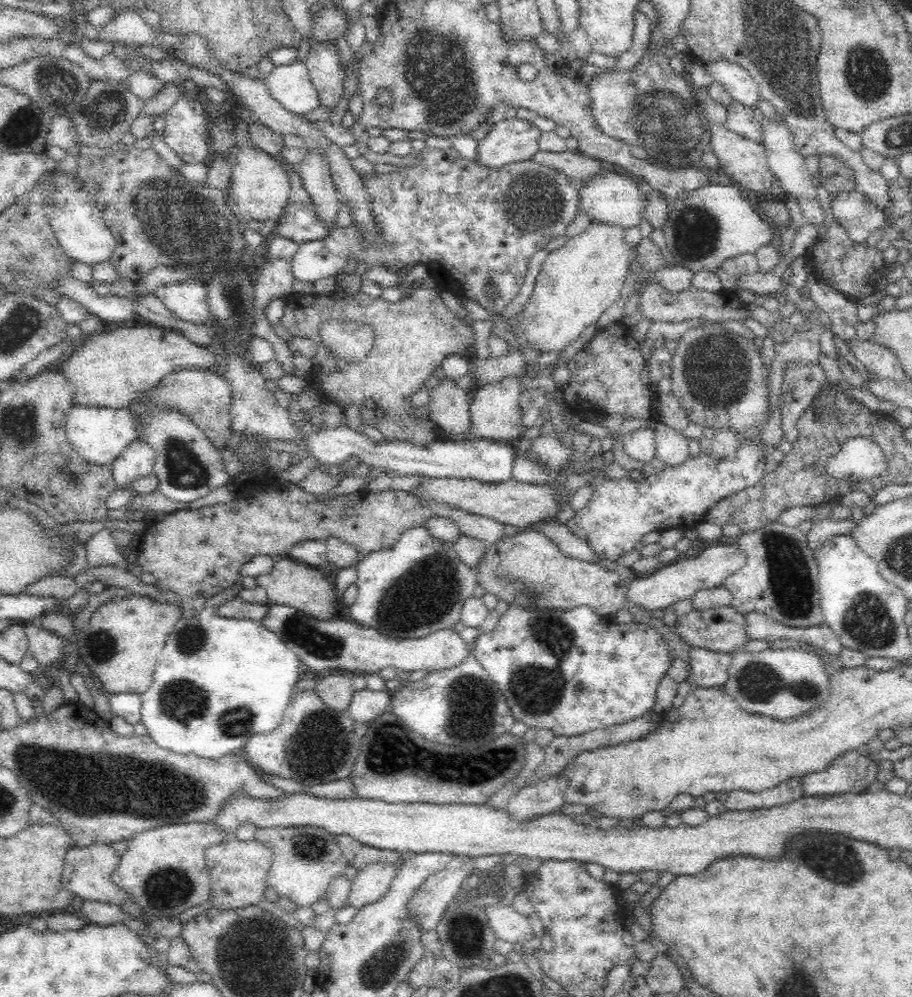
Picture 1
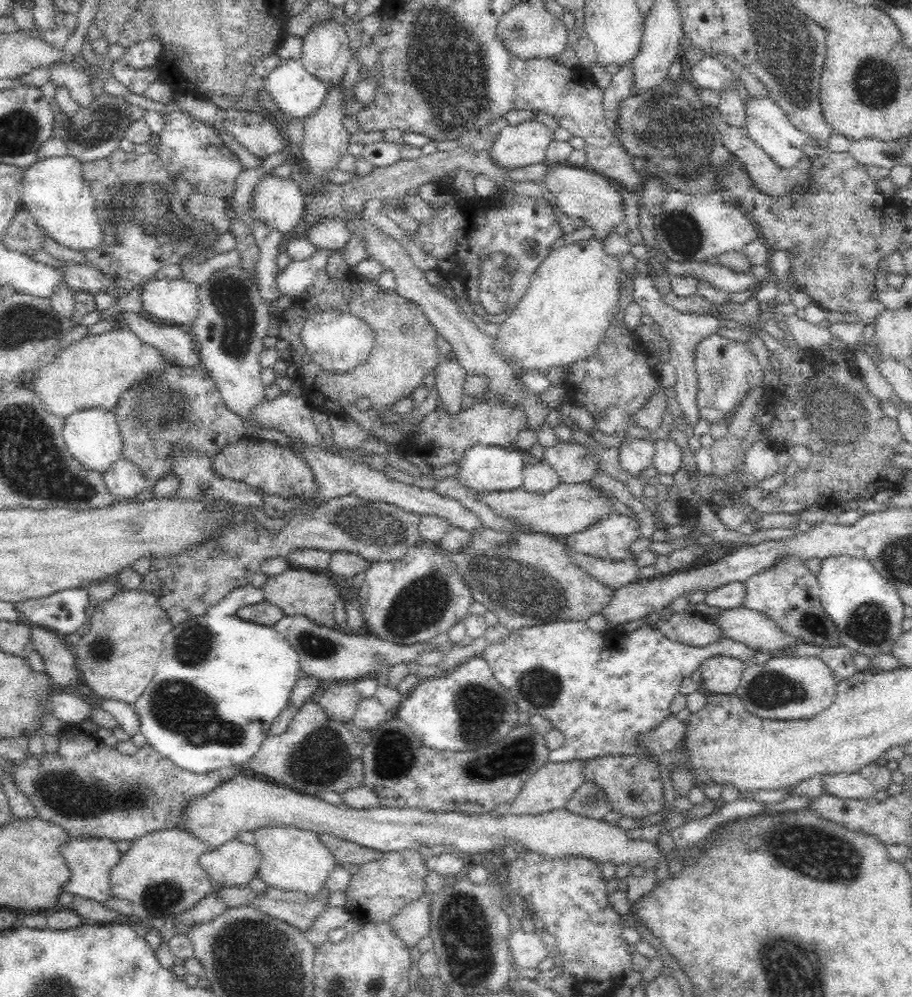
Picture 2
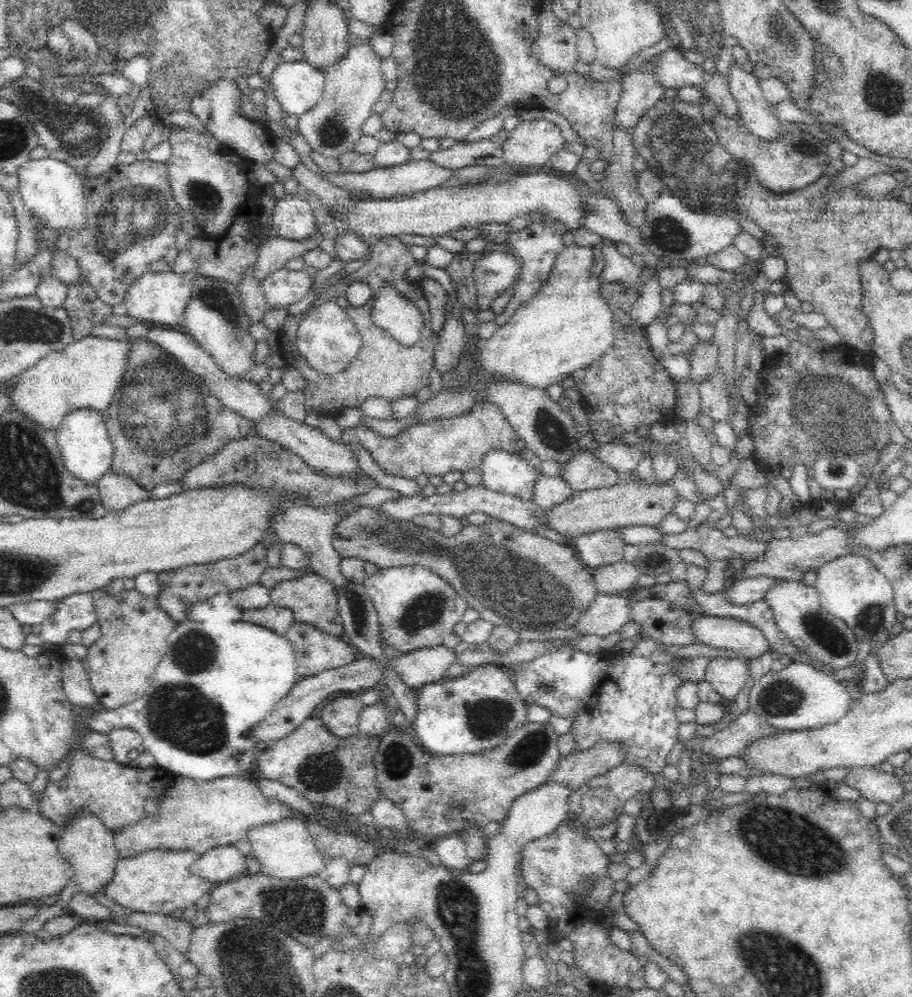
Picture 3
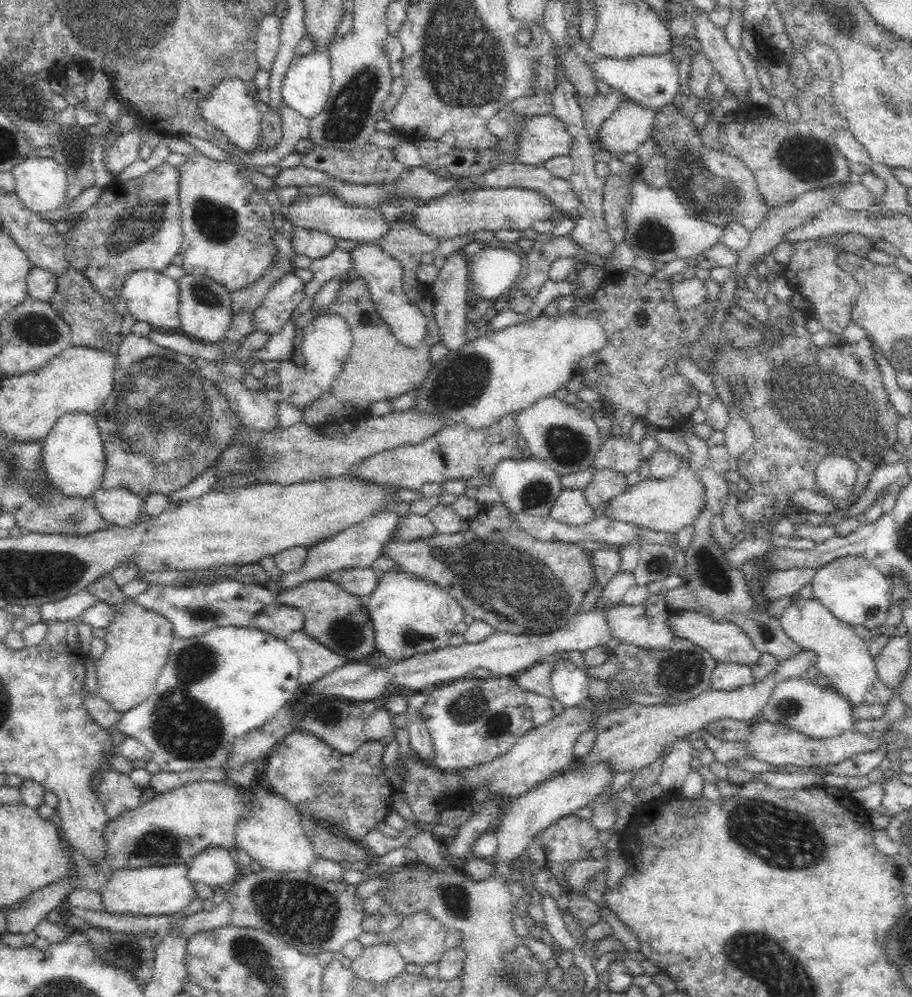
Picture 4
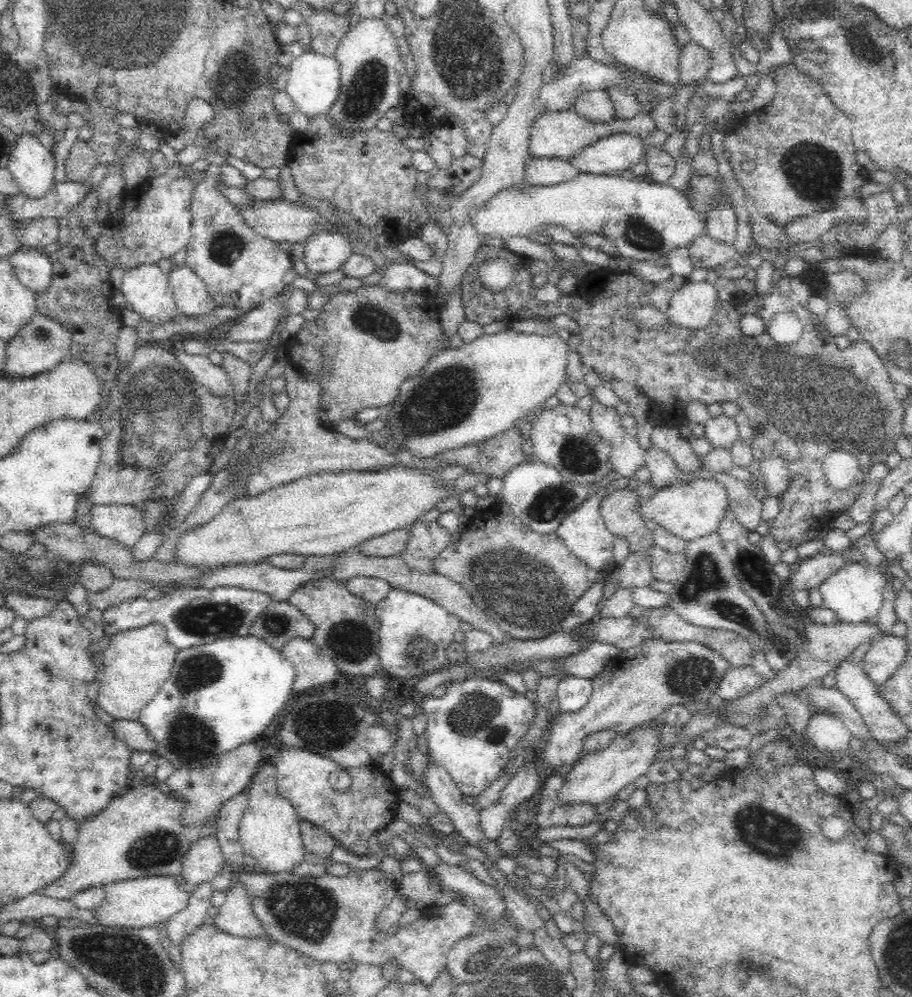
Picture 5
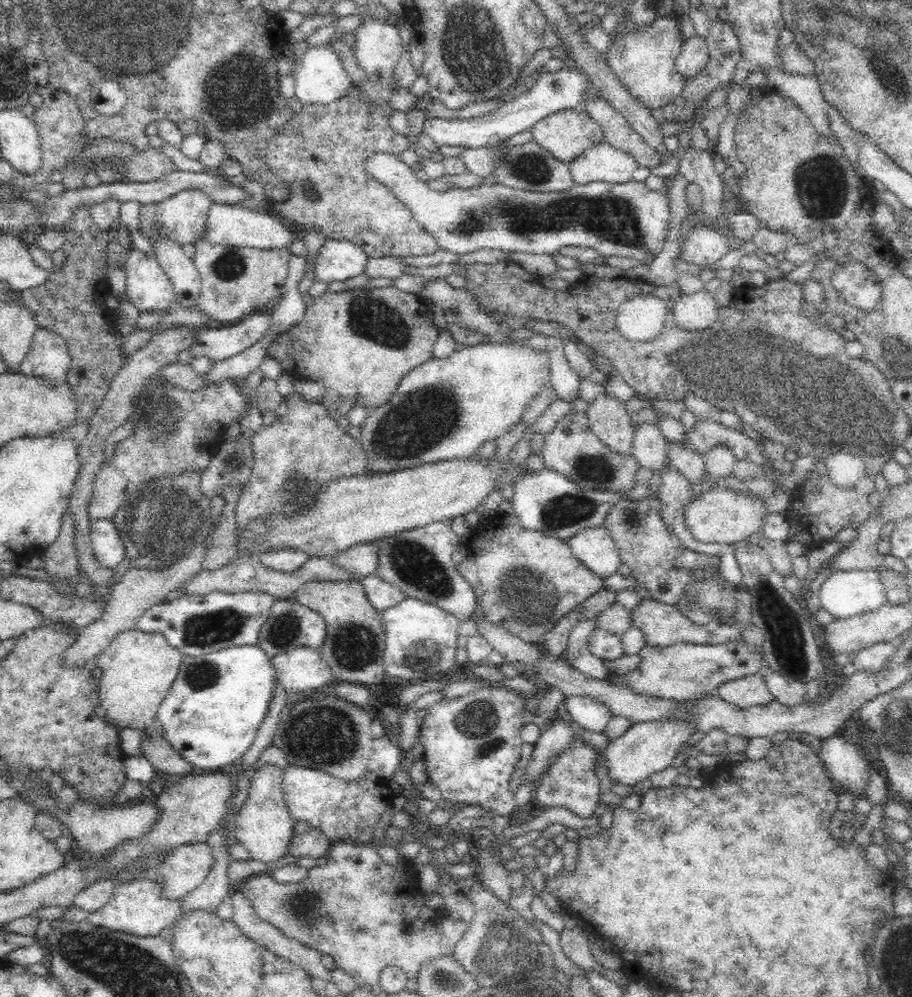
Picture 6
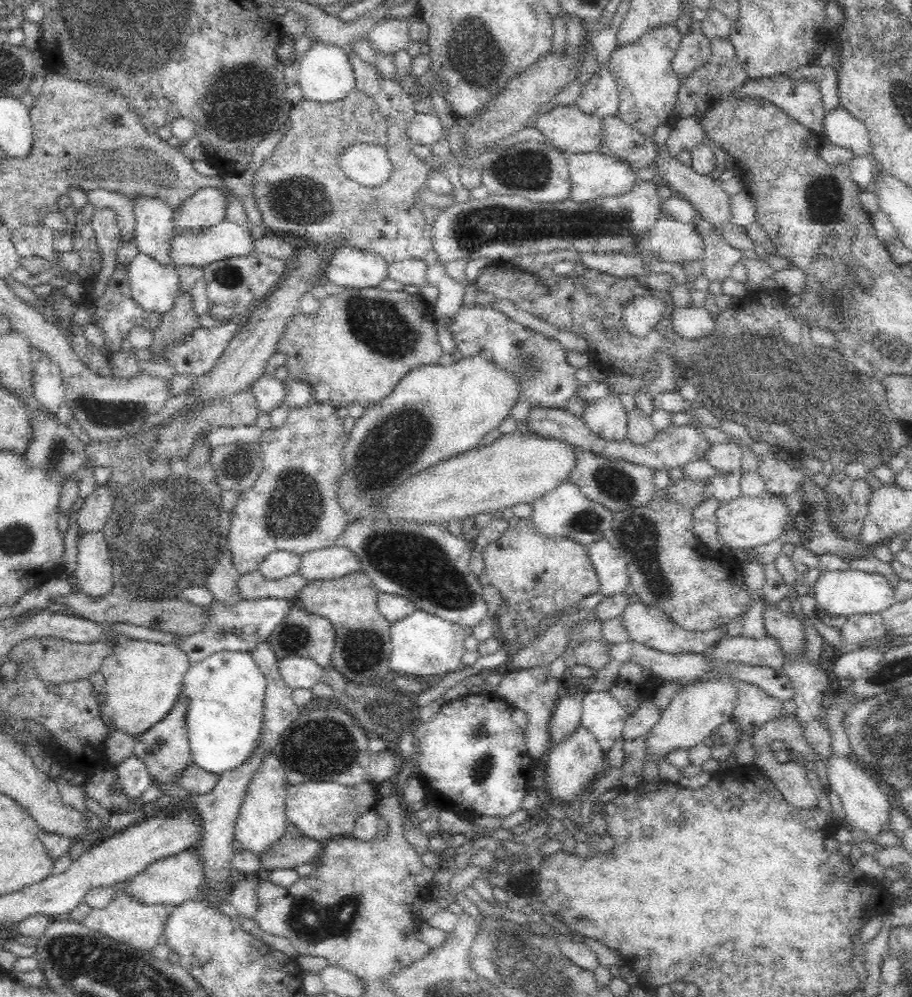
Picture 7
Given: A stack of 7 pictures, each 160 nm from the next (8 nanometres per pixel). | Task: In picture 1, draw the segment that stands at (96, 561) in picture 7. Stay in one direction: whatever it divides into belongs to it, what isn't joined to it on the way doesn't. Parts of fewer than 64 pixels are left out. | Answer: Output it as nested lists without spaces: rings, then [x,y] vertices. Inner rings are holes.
[[[137,439],[111,465],[116,485],[123,489],[134,480],[153,475],[155,461],[155,451],[144,440]]]

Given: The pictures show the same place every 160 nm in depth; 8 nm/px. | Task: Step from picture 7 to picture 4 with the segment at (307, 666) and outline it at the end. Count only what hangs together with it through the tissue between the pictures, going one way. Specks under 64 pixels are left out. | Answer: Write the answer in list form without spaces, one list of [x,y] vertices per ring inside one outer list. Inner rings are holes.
[[[304,630],[289,634],[285,641],[297,652],[300,685],[312,684],[325,674],[348,663],[346,656],[326,647]]]

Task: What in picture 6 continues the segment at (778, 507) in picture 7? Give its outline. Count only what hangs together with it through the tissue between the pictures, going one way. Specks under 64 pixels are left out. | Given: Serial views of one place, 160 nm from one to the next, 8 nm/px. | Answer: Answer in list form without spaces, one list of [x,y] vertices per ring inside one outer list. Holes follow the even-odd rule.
[[[719,486],[691,498],[688,504],[684,504],[682,510],[684,510],[684,524],[698,542],[717,542],[728,545],[746,540],[753,532],[762,532],[764,518],[768,514],[760,499]]]

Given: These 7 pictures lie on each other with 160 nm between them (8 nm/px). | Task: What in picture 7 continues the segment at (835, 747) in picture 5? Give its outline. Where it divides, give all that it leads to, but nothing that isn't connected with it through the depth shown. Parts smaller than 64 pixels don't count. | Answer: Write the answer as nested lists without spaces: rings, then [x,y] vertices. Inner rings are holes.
[[[832,750],[825,760],[826,782],[830,790],[840,796],[845,811],[845,818],[854,827],[863,830],[870,836],[872,842],[890,824],[890,803],[886,794],[880,790],[878,780],[872,776],[872,771],[859,762],[854,756],[846,758]]]

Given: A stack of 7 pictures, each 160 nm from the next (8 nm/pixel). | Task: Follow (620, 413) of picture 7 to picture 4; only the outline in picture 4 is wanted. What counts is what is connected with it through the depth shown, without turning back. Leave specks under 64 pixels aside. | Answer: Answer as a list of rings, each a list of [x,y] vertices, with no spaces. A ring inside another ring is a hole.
[[[610,437],[596,452],[593,466],[627,476],[637,472],[643,458],[645,455],[641,453],[637,442],[629,437]]]

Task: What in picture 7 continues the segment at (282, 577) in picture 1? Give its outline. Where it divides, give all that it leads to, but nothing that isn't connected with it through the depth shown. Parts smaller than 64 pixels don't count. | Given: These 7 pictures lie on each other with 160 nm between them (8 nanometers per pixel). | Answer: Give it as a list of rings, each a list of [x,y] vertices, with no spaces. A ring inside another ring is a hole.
[[[356,572],[336,580],[313,580],[300,590],[300,606],[309,613],[327,618],[335,632],[335,645],[330,657],[329,666],[339,672],[348,682],[362,685],[379,685],[391,687],[394,675],[390,672],[389,658],[391,653],[390,622],[382,616],[377,607],[377,588],[366,574]]]

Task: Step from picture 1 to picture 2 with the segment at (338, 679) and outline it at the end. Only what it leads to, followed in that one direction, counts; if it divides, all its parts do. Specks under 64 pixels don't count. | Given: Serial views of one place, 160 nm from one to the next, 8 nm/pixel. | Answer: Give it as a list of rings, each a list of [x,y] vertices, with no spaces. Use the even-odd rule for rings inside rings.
[[[330,682],[330,686],[322,688],[320,694],[316,694],[316,701],[330,719],[342,722],[350,722],[356,712],[360,695],[355,684],[342,684]]]

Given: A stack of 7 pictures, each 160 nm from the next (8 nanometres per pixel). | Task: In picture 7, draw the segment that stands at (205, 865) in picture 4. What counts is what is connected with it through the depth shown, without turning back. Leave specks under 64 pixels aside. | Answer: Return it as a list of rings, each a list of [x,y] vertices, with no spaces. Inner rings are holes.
[[[185,850],[161,858],[150,864],[140,874],[128,879],[123,890],[148,905],[166,904],[176,907],[185,904],[185,902],[196,899],[200,893],[200,884],[202,884],[204,874],[200,859],[196,850],[192,852]]]

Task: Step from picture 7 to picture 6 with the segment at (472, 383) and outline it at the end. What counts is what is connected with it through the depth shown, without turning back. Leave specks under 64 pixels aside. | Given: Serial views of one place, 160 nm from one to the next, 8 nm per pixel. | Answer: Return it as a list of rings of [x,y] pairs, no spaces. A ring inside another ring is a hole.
[[[522,340],[482,341],[480,344],[458,346],[454,353],[447,358],[433,358],[423,362],[404,376],[396,392],[390,397],[388,404],[382,404],[382,406],[369,411],[369,418],[360,427],[361,437],[359,440],[362,441],[366,455],[370,458],[367,473],[396,472],[398,469],[415,468],[424,464],[440,463],[463,457],[472,458],[483,453],[490,440],[499,439],[512,426],[516,426],[518,422],[521,422],[520,419],[524,416],[526,408],[532,404],[532,400],[538,396],[538,392],[542,392],[542,390],[549,387],[550,372],[552,372],[552,369],[550,369],[550,353],[546,349],[534,348]]]

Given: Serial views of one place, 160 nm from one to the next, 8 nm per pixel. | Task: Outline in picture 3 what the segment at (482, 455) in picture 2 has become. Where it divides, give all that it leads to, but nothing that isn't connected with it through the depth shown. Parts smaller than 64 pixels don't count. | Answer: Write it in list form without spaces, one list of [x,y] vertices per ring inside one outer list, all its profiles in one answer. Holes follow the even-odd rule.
[[[491,449],[482,458],[480,480],[485,488],[528,501],[534,498],[534,482],[538,476],[537,464],[528,464],[517,453]]]

